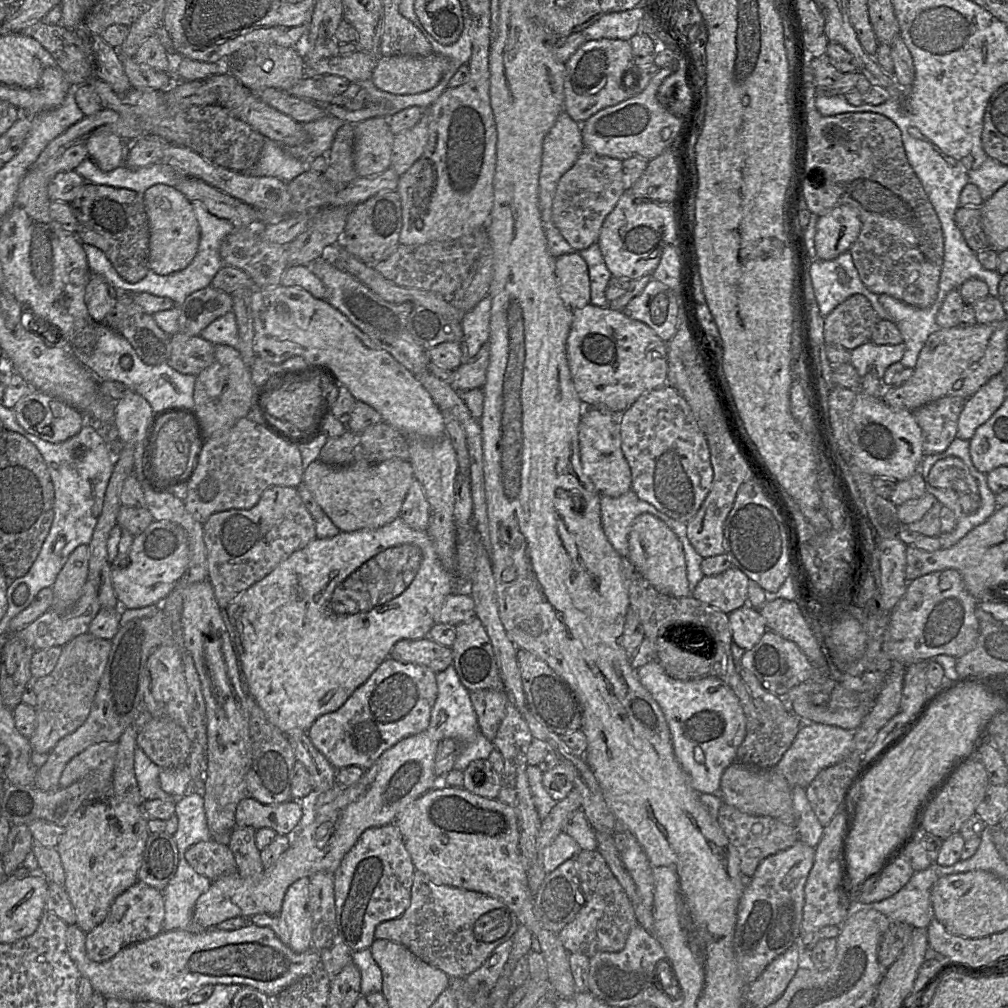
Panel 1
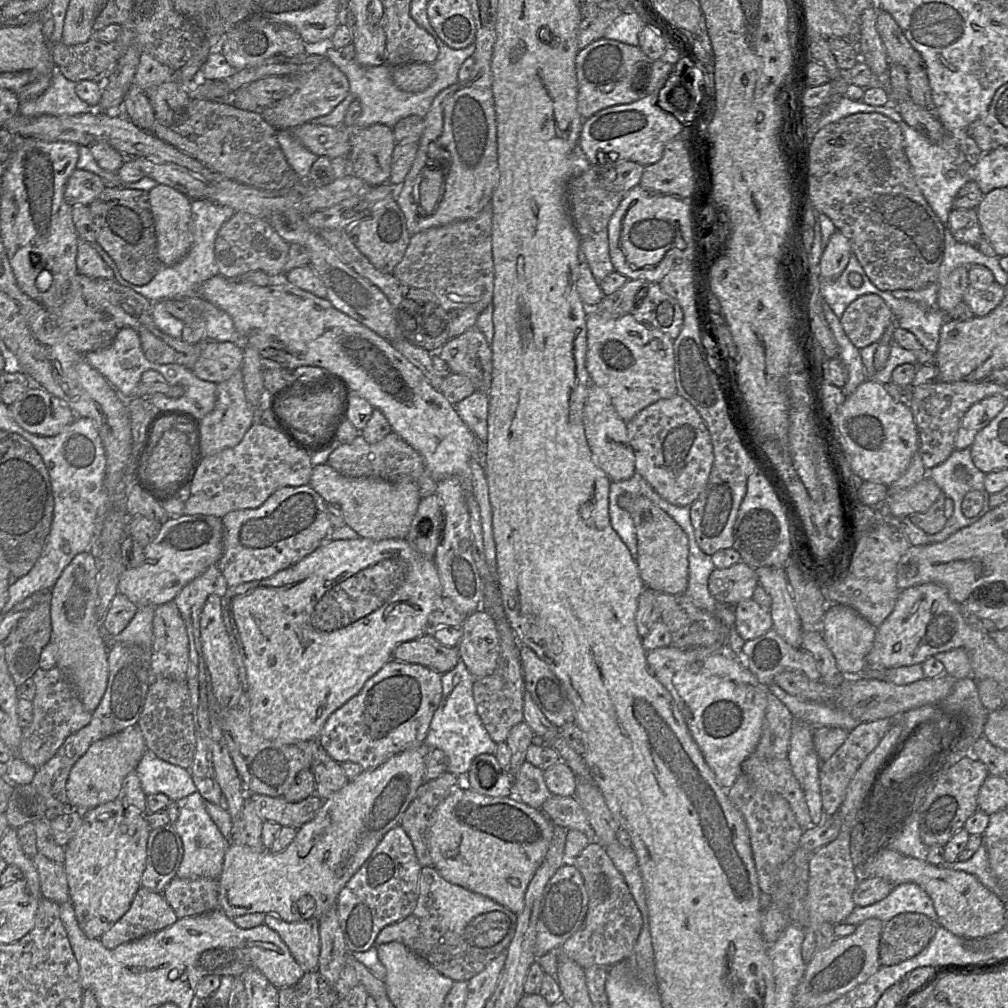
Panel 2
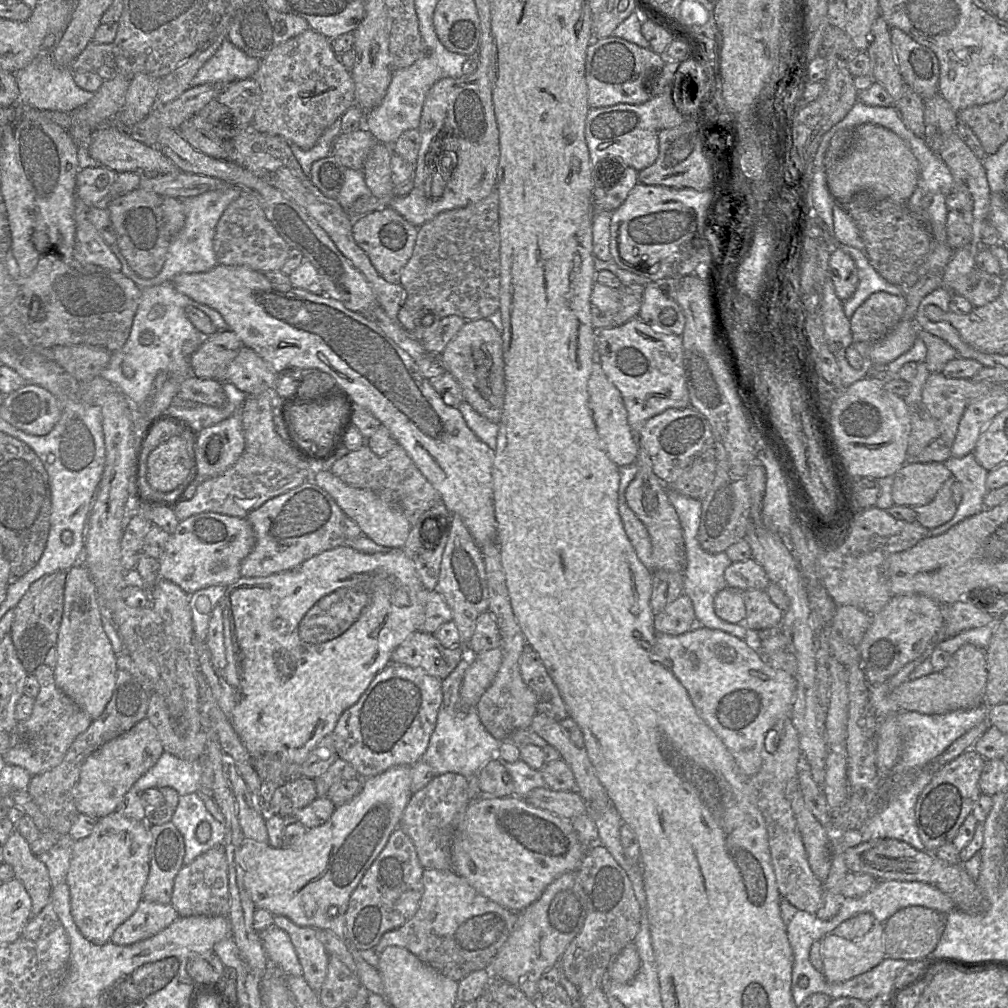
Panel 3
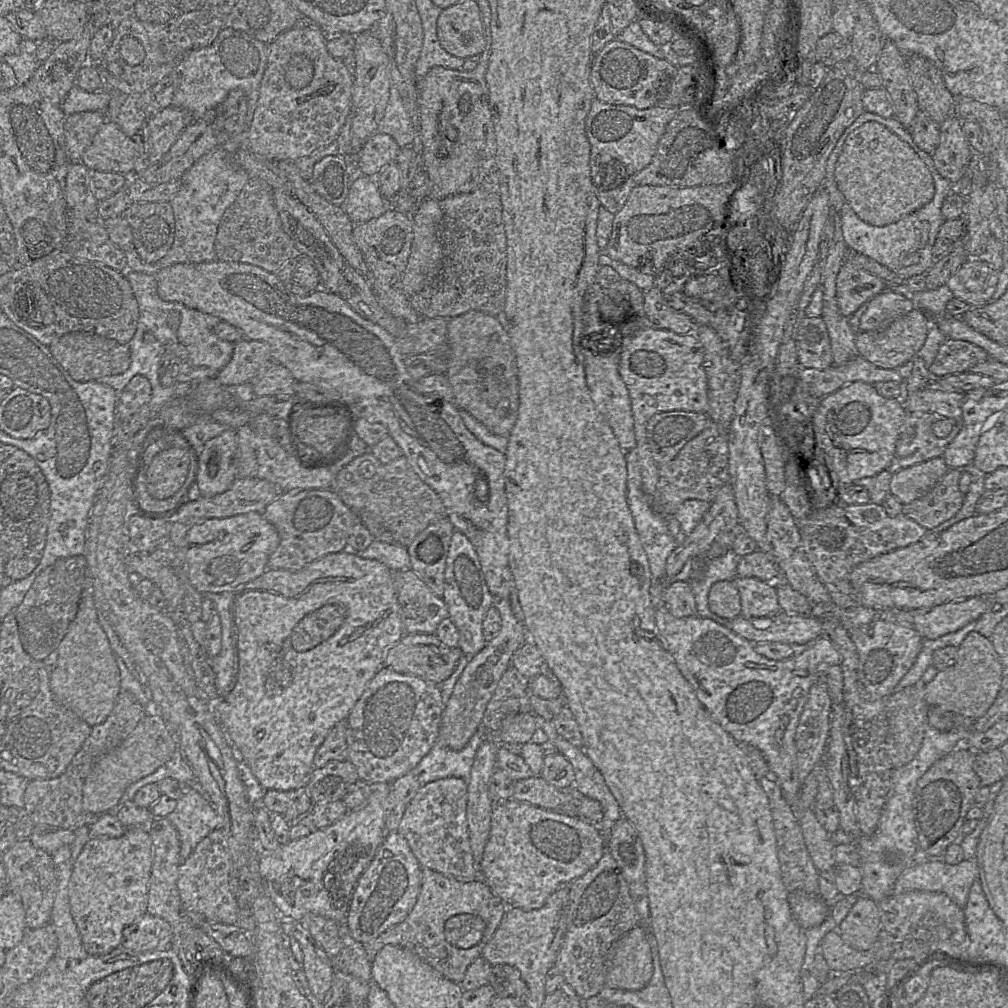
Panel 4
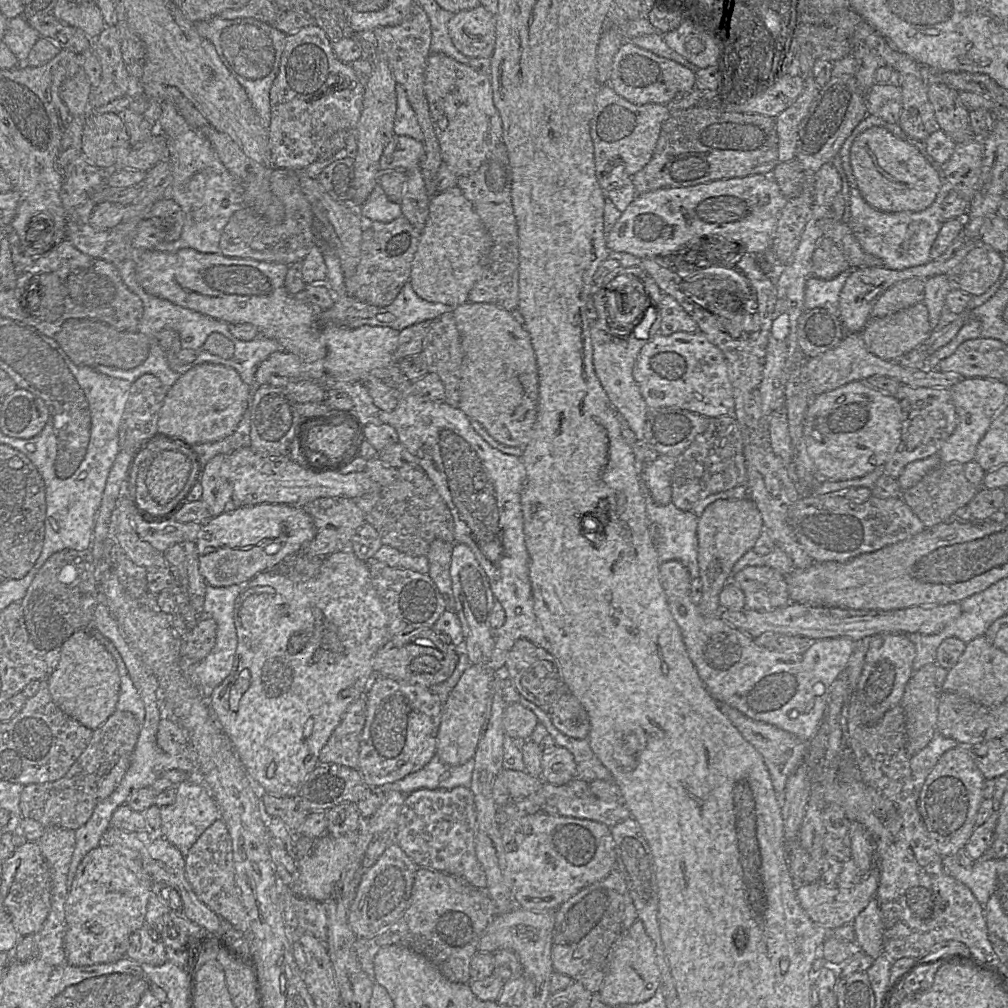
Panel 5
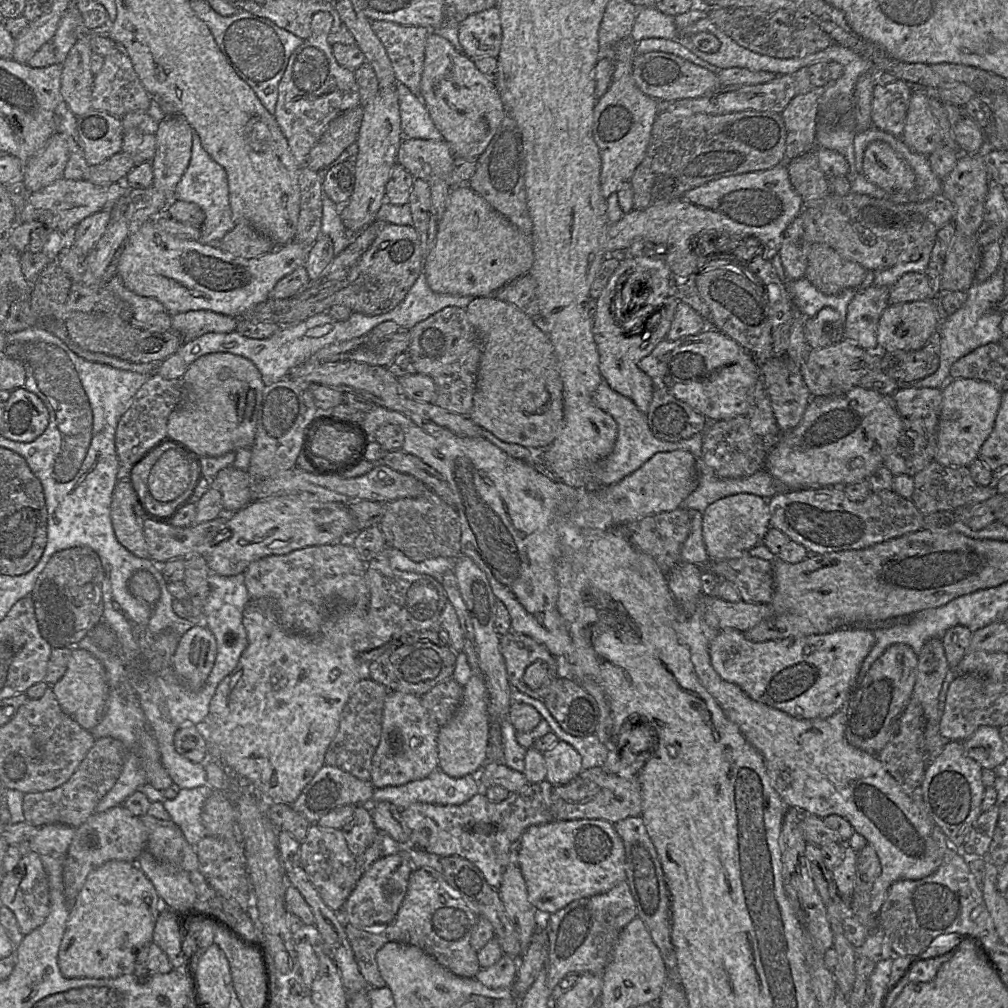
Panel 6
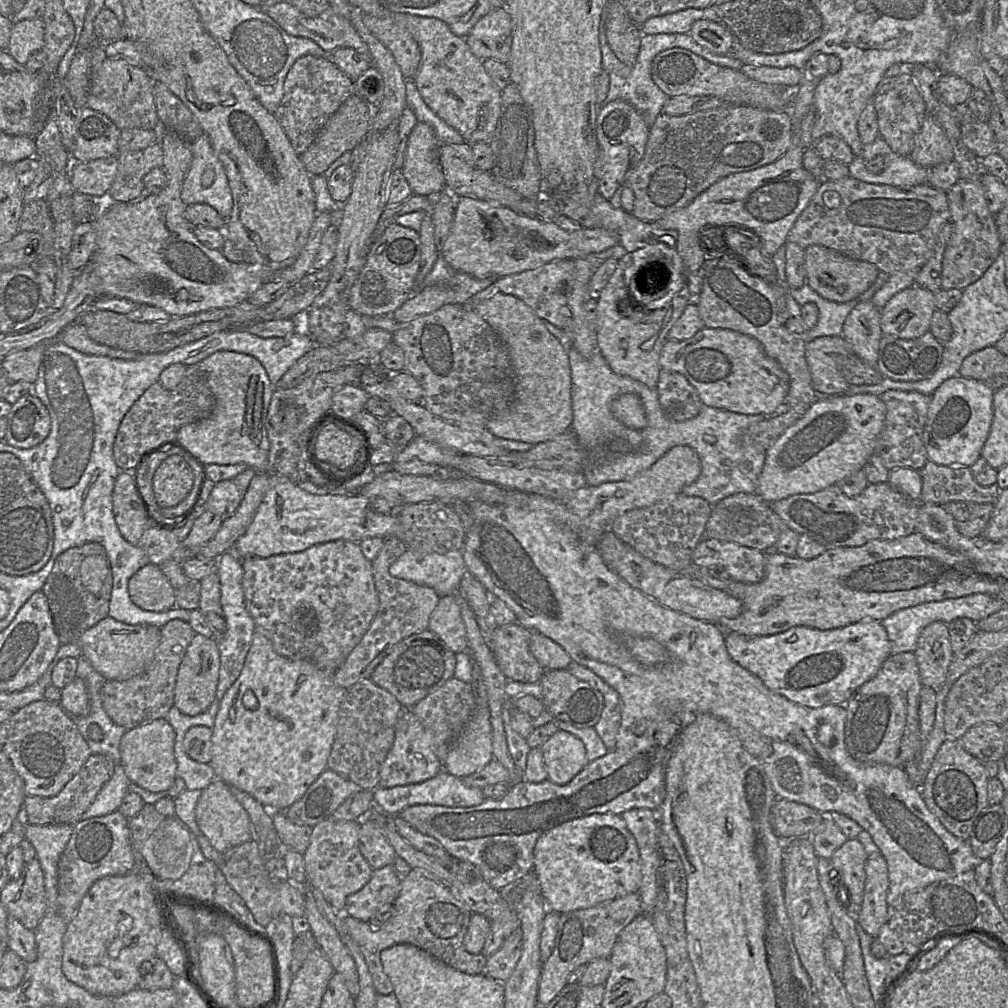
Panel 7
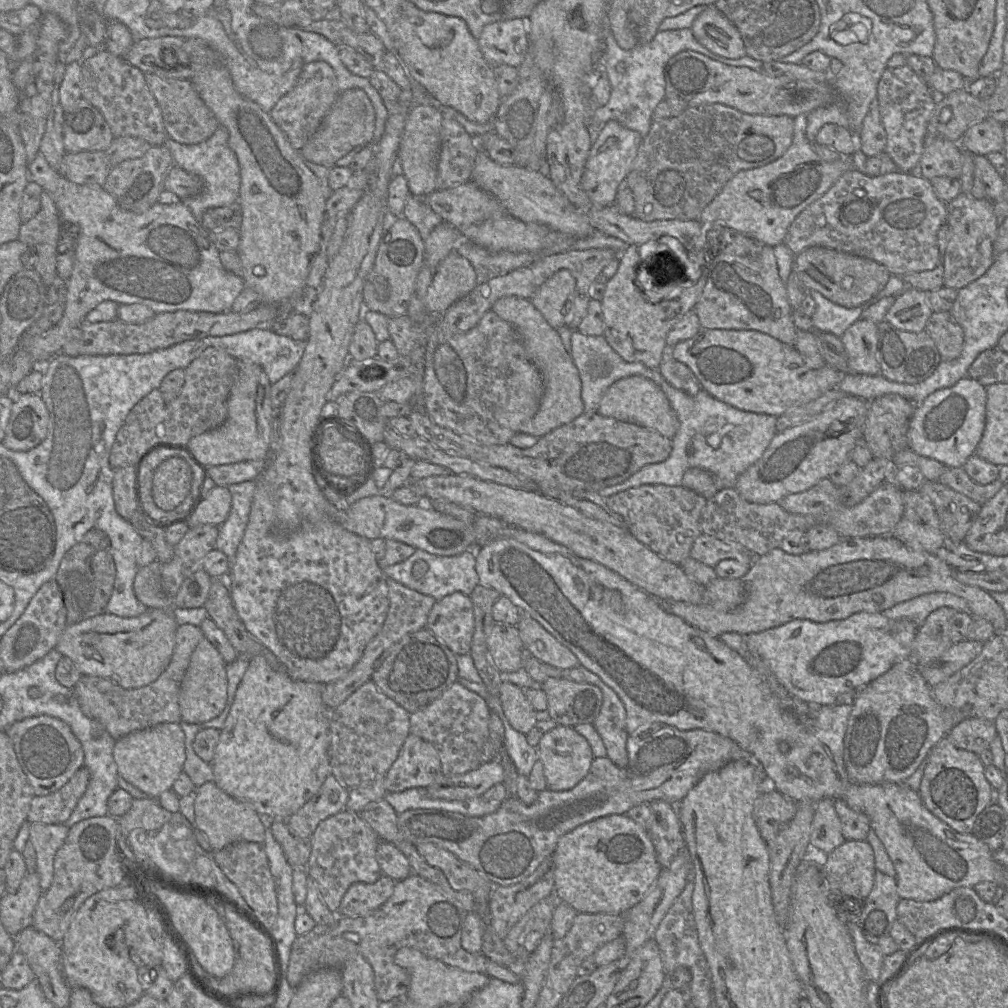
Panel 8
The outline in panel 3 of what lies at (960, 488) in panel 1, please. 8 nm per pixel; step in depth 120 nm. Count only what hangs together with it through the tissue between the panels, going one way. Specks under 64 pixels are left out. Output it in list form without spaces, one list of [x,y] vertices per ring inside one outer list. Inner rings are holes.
[[[973,453],[962,458],[950,457],[944,465],[962,484],[962,498],[953,518],[941,526],[930,529],[928,537],[939,536],[964,519],[985,509],[984,498],[988,492],[986,478],[989,472],[977,463]]]

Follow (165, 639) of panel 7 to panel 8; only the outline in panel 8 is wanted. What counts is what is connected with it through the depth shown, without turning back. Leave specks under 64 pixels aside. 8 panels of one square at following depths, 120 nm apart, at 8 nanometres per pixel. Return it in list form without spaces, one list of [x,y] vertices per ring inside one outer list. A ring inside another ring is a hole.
[[[178,625],[175,647],[168,666],[155,681],[140,688],[126,689],[107,678],[81,675],[74,686],[74,693],[82,712],[89,719],[98,720],[115,740],[160,723],[179,723],[182,720],[179,707],[180,685],[191,655],[203,638],[205,637],[199,626]]]

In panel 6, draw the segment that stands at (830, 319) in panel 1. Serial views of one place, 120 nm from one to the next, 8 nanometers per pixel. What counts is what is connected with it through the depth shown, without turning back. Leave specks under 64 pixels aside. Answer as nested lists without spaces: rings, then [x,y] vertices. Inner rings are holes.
[[[908,272],[889,288],[889,304],[936,299],[924,273]]]

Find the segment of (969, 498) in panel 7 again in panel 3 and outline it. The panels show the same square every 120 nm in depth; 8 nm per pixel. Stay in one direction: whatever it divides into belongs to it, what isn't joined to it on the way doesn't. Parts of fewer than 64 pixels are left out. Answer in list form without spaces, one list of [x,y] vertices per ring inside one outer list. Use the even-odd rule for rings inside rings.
[[[951,476],[941,486],[928,504],[913,507],[915,520],[927,529],[933,529],[950,521],[958,505],[952,499],[951,488],[956,479]]]

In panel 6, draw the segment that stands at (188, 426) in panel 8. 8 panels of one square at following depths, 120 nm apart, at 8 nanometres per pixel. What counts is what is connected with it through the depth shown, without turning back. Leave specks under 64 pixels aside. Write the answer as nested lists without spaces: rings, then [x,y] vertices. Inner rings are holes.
[[[156,372],[150,374],[149,379],[136,392],[117,424],[115,448],[122,467],[128,467],[128,471],[131,470],[148,448],[168,437],[166,430],[168,417],[178,406],[181,397],[181,378],[166,380]]]

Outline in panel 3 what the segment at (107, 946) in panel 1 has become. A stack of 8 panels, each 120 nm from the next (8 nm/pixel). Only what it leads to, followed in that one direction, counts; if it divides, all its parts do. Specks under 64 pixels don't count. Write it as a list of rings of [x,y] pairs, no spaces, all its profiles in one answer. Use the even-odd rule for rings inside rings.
[[[142,899],[135,912],[113,932],[110,942],[116,945],[131,945],[150,938],[179,917],[175,908]]]

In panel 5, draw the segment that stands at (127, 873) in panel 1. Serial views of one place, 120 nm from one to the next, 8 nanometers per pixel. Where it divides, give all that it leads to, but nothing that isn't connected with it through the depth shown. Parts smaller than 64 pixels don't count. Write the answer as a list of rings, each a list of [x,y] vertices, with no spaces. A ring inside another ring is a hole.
[[[101,843],[79,864],[65,903],[64,949],[73,966],[112,963],[126,956],[129,937],[145,925],[151,880],[137,851]]]

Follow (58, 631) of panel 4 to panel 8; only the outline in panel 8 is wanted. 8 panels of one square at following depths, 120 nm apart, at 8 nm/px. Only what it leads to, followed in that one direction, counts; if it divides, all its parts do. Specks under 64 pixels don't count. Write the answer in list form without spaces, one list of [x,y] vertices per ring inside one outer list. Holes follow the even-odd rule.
[[[91,529],[62,558],[54,580],[57,582],[66,608],[67,625],[79,623],[105,612],[114,589],[116,566],[111,540],[102,530]]]

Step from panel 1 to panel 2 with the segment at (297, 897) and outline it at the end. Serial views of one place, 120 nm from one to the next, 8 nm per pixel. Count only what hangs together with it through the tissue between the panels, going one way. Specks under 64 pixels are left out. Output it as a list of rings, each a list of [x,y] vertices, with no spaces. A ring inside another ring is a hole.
[[[266,914],[264,924],[280,935],[305,972],[318,970],[320,936],[317,919],[308,918],[297,922],[286,922],[277,915]]]

